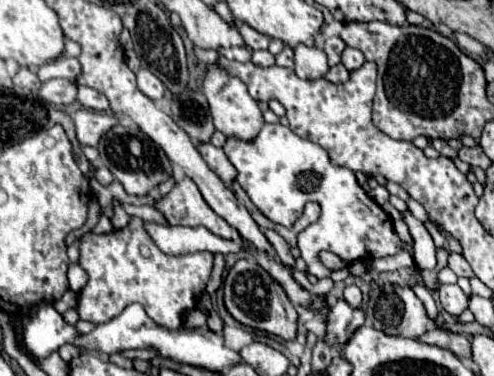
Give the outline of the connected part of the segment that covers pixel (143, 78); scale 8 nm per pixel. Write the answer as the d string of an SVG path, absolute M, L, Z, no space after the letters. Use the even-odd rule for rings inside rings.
M141 68L137 72L137 86L151 100L161 100L163 98L163 92L165 92L163 82L153 72L149 72L149 70L143 70Z

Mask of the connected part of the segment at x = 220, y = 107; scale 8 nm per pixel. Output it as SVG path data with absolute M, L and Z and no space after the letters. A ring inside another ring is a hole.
M215 64L207 68L205 82L203 82L203 94L209 100L215 128L219 132L223 132L227 138L233 136L237 140L253 140L253 136L257 136L257 132L263 128L263 124L265 124L263 112L259 110L259 104L249 96L245 84L237 78L231 78Z

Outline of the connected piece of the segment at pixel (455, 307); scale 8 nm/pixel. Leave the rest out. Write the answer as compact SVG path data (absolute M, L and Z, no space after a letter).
M443 284L439 288L439 302L447 314L453 318L459 318L463 310L469 306L469 298L463 294L463 290L457 284Z

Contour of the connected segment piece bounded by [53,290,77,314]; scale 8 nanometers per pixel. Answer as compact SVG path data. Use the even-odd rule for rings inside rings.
M67 290L61 300L53 302L53 308L57 308L57 312L61 312L61 314L65 314L65 310L75 308L75 306L77 306L77 294L71 292L71 290Z

